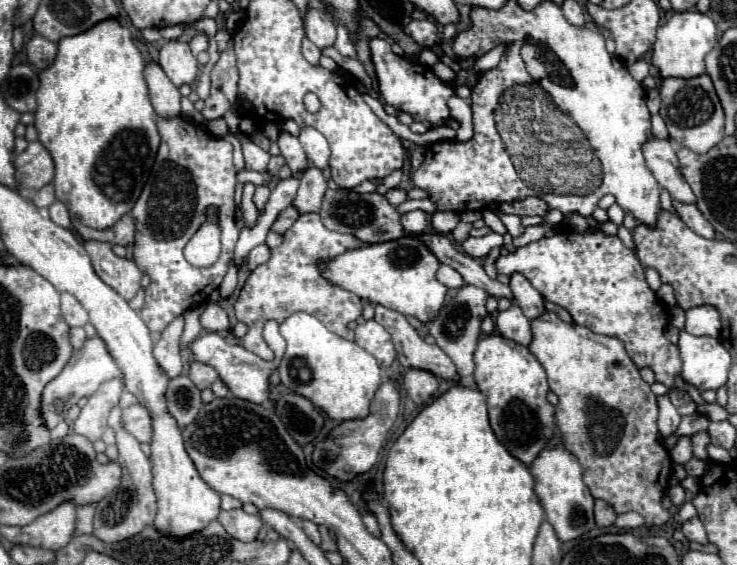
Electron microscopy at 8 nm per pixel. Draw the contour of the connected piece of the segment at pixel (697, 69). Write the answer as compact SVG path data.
M700 11L674 13L664 25L658 27L652 51L652 63L664 79L668 77L698 77L704 73L704 57L716 45L716 23Z

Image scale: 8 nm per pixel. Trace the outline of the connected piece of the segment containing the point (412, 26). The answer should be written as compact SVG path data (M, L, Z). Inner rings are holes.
M422 19L422 21L410 21L404 27L404 33L410 35L416 43L424 45L424 47L432 47L438 41L438 29L436 23L430 19Z

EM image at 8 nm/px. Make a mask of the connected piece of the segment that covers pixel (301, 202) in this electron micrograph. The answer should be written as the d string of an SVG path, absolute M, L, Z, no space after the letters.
M310 167L310 169L306 169L302 173L294 205L298 207L300 213L320 211L326 189L328 189L328 181L326 181L324 173L320 169L316 169L316 167Z

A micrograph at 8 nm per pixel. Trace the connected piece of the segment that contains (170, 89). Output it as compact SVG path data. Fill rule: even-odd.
M148 63L144 67L144 77L150 91L150 101L158 117L176 117L180 115L180 91L178 87L166 77L158 63Z

